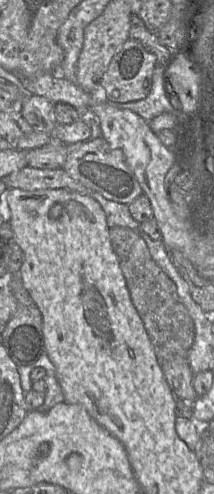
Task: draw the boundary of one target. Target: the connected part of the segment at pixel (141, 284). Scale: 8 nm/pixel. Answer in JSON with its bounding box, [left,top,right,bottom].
[109,226,195,366]

